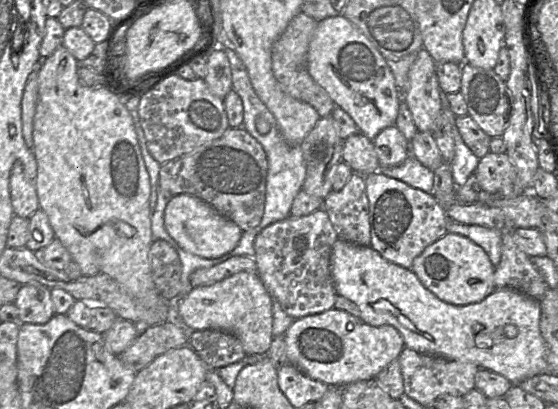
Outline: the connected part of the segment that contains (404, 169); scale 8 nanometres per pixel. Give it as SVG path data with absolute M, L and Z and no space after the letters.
M411 154L400 165L390 168L379 168L388 177L420 189L426 193L433 192L434 172L425 167Z

